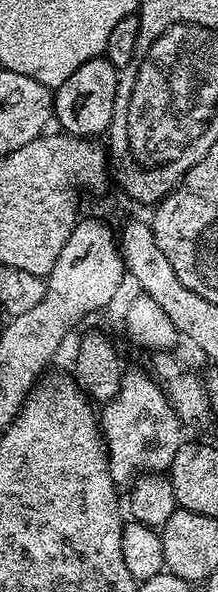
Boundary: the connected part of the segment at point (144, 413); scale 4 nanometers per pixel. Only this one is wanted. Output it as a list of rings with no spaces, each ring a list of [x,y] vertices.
[[[133,369],[126,370],[119,393],[109,403],[104,404],[99,422],[105,436],[105,450],[109,452],[111,477],[118,485],[124,485],[125,482],[128,484],[138,474],[137,467],[145,467],[141,469],[149,473],[168,472],[171,461],[175,461],[175,453],[179,453],[183,442],[183,422],[169,403],[166,388],[152,374],[144,375],[143,372]]]

